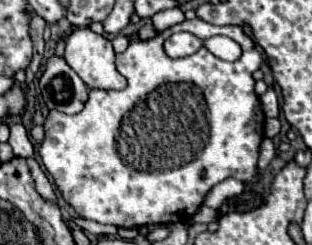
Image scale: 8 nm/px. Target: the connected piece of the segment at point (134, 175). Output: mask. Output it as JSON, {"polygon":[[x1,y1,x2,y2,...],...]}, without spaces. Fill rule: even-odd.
{"polygon":[[201,18,175,24,159,32,151,40,133,40,129,42,127,50,117,56,117,70,127,78,129,82,127,88,91,90,83,112,75,116,51,110,45,120,45,140,41,142,39,148,41,162,49,176,53,178,59,192,63,194,63,198,67,200,67,204,71,204,81,218,95,220,101,224,113,224,117,228,141,228,145,224,187,222,203,204,207,192,225,178,239,178,247,186,259,180,257,158,261,140,265,136,263,132,265,114,261,110,259,96,253,90,255,80,251,74,261,66,261,62,263,62,261,52,257,50,255,42,243,32,241,26,215,26,203,22],[173,32,191,32,199,40,223,34,241,44,243,54,235,62,225,62,213,56,205,46,201,46,195,54,173,60,163,50,163,42],[123,118,129,118,129,128,125,128,129,132,123,132,121,146,117,144,117,140,121,138]]}

